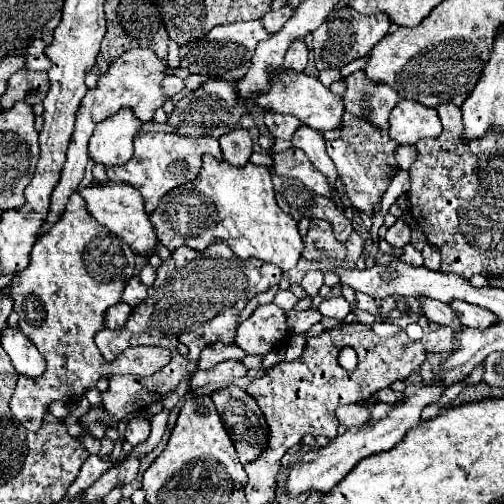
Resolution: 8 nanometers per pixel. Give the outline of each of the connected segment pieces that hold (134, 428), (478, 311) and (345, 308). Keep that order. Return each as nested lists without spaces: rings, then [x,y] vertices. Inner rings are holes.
[[[136,417],[136,419],[132,419],[132,421],[128,423],[128,427],[126,427],[126,441],[128,441],[130,445],[144,443],[144,441],[148,439],[148,435],[150,435],[150,423],[148,423],[146,419]]]
[[[452,301],[450,307],[454,309],[454,313],[458,315],[460,323],[464,327],[488,327],[492,323],[496,323],[496,315],[492,315],[490,311],[484,311],[482,307],[476,307],[476,305],[470,305],[470,303],[464,303],[464,301]]]
[[[334,295],[334,297],[324,299],[318,305],[318,311],[322,313],[322,317],[334,317],[334,319],[342,321],[350,313],[350,305],[342,295]]]

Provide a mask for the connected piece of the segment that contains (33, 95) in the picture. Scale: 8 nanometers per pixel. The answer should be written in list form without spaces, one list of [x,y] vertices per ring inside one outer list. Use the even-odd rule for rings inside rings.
[[[20,69],[8,79],[6,93],[2,95],[2,107],[8,109],[22,99],[26,99],[30,105],[38,105],[44,101],[48,87],[50,87],[50,81],[46,71]]]

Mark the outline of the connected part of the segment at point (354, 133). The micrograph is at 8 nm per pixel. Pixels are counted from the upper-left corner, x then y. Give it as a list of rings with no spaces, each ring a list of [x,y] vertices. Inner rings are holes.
[[[344,111],[342,115],[342,135],[334,141],[326,141],[326,151],[338,169],[346,197],[358,211],[372,215],[374,205],[382,199],[382,193],[388,189],[390,185],[388,169],[392,169],[392,165],[388,163],[396,163],[394,161],[396,147],[398,143],[392,141],[388,133],[382,133],[380,129],[372,127],[368,121],[358,119],[348,111]]]

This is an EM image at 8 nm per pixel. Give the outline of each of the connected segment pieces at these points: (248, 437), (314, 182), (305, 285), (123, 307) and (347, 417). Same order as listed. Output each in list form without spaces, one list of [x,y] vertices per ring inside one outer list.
[[[230,385],[226,389],[220,389],[220,391],[212,393],[212,401],[214,401],[214,405],[216,405],[216,409],[222,417],[222,423],[226,427],[236,451],[238,451],[240,463],[246,465],[246,463],[252,463],[254,459],[258,459],[268,447],[270,429],[268,429],[268,423],[264,419],[264,413],[260,411],[256,399],[248,391],[236,387],[236,385]]]
[[[290,147],[288,151],[274,155],[274,173],[280,177],[290,177],[302,181],[308,189],[312,189],[318,195],[328,197],[328,183],[316,167],[312,167],[310,159],[304,155],[304,151]]]
[[[310,271],[310,273],[306,273],[300,285],[302,285],[302,289],[304,289],[310,297],[318,295],[320,287],[324,285],[324,275],[322,275],[322,271]]]
[[[116,303],[116,305],[112,305],[112,307],[106,311],[106,315],[104,315],[106,327],[108,327],[108,329],[124,327],[124,323],[126,323],[130,311],[132,311],[132,307],[126,305],[126,303]]]
[[[354,403],[354,405],[336,409],[336,417],[338,417],[340,425],[344,425],[344,427],[354,427],[354,425],[360,427],[368,421],[368,409],[362,403]]]

